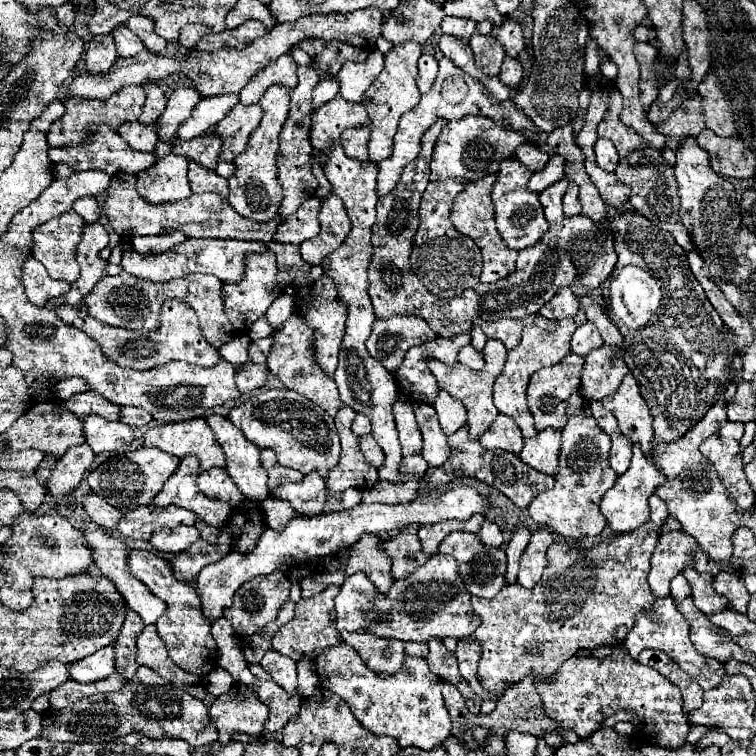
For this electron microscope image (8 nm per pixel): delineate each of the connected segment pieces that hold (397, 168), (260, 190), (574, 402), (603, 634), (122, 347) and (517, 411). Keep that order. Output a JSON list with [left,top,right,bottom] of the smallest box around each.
[[377,58,539,198],[229,86,289,222],[529,392,619,540],[469,494,667,692],[55,300,221,370],[493,318,577,438]]

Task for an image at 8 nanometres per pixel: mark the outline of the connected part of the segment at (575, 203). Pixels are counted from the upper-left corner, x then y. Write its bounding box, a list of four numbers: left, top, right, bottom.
[563,182,581,216]

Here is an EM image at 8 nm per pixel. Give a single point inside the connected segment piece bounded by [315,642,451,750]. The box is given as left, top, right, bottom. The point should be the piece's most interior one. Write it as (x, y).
(408, 706)

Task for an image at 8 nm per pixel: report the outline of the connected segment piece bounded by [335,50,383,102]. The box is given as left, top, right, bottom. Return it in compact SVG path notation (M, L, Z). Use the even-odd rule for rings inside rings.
M373 50L369 58L361 64L349 62L343 64L335 80L339 82L339 96L343 96L347 102L363 102L363 96L369 88L369 84L377 78L377 74L383 70L383 54L379 50Z

